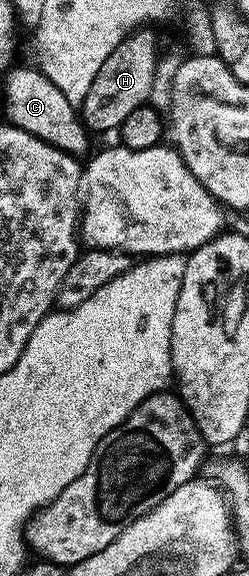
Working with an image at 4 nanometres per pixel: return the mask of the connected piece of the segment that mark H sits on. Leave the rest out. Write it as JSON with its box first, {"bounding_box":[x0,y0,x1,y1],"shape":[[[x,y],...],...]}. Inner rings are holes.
{"bounding_box":[80,27,160,134],"shape":[[[150,27],[134,30],[123,39],[120,47],[116,47],[116,51],[112,51],[112,55],[108,55],[108,59],[104,59],[104,67],[100,67],[96,79],[92,79],[92,87],[88,87],[88,95],[85,96],[80,106],[80,116],[87,130],[93,131],[95,134],[97,134],[96,132],[106,133],[109,129],[110,132],[117,131],[124,123],[124,119],[128,119],[128,114],[131,111],[136,111],[136,107],[147,104],[160,56],[158,41],[154,38],[152,30],[153,28]]]}

